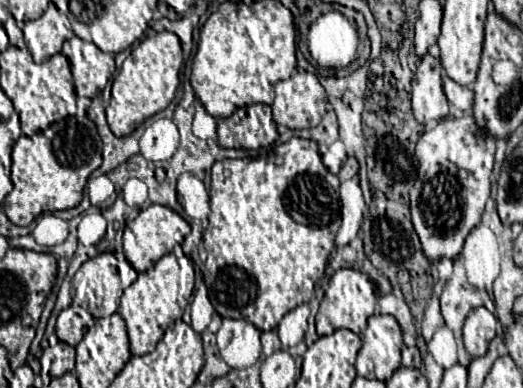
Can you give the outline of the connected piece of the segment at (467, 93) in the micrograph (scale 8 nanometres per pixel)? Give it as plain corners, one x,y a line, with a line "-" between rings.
443,76
443,92
445,92
449,104
453,104
455,108
471,110
471,106
473,106
473,92
467,86
459,86
451,78

